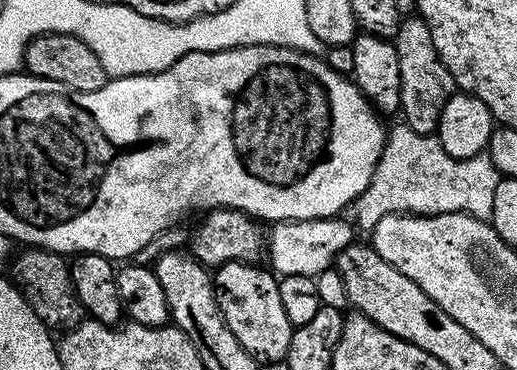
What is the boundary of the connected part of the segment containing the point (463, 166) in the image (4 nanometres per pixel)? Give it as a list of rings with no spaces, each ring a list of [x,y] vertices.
[[[390,125],[383,141],[383,153],[373,170],[369,186],[353,205],[353,224],[361,233],[374,232],[377,222],[386,216],[414,214],[436,216],[446,212],[464,212],[478,220],[490,221],[493,194],[501,174],[486,154],[466,156],[459,160],[443,149],[434,135],[417,134],[409,125]]]

